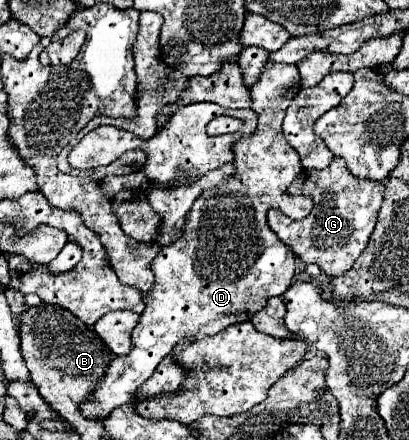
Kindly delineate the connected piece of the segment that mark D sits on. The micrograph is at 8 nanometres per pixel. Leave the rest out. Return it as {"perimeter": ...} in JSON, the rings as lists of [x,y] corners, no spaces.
{"perimeter":[[[267,64],[267,66],[265,66],[265,72],[261,74],[261,80],[251,88],[251,100],[253,100],[251,108],[259,114],[257,132],[255,132],[251,138],[245,138],[245,140],[241,140],[241,142],[237,142],[237,144],[233,146],[233,148],[235,148],[235,160],[233,160],[233,164],[235,164],[237,174],[233,176],[233,180],[227,180],[225,184],[219,184],[217,188],[203,192],[203,194],[195,200],[195,204],[193,204],[193,208],[191,208],[191,212],[189,212],[189,220],[185,222],[181,240],[173,242],[169,248],[163,246],[161,252],[159,252],[159,256],[151,262],[151,270],[153,270],[153,274],[155,274],[155,288],[145,294],[145,306],[147,306],[147,308],[145,308],[145,312],[141,314],[141,322],[139,322],[137,328],[133,330],[133,350],[129,352],[129,356],[119,356],[119,358],[115,358],[115,360],[111,362],[111,366],[109,366],[109,370],[107,370],[107,376],[105,376],[103,382],[97,386],[95,394],[89,398],[89,402],[85,402],[85,404],[81,406],[81,414],[83,414],[85,418],[107,418],[113,408],[133,402],[133,392],[135,392],[135,388],[139,388],[139,386],[153,374],[153,370],[157,368],[157,364],[175,348],[175,344],[177,344],[179,340],[183,340],[183,338],[201,340],[201,338],[205,338],[205,336],[215,336],[217,332],[225,330],[225,328],[231,326],[231,324],[247,322],[255,312],[259,312],[259,310],[267,304],[269,298],[285,294],[285,290],[291,286],[291,278],[293,278],[293,272],[295,272],[295,254],[293,254],[293,250],[291,250],[289,246],[285,246],[285,244],[273,234],[273,230],[267,226],[267,210],[276,208],[291,219],[300,220],[307,216],[311,212],[311,208],[313,208],[313,202],[311,202],[311,200],[305,200],[305,196],[291,196],[291,194],[287,192],[287,188],[291,186],[291,182],[293,182],[293,180],[297,178],[297,174],[303,170],[297,152],[287,144],[287,140],[285,140],[285,136],[283,136],[283,130],[281,130],[283,118],[285,118],[285,110],[287,110],[289,104],[291,104],[291,100],[295,98],[295,92],[299,92],[299,72],[297,72],[296,66],[293,66],[293,64]]]}

